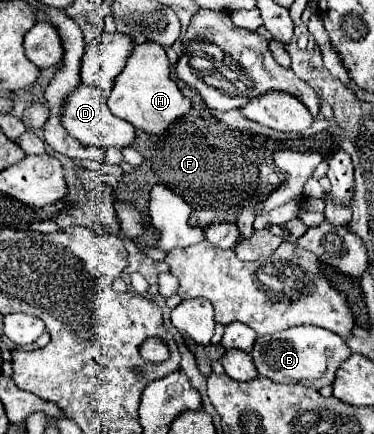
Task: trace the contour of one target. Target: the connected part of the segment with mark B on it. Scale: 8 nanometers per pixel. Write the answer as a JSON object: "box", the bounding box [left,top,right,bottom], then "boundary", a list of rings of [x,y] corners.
{"box":[251,326,351,390],"boundary":[[[295,326],[271,336],[255,340],[251,350],[255,368],[259,374],[271,378],[277,384],[303,384],[315,390],[335,382],[335,372],[343,360],[351,356],[351,348],[345,340],[319,326]]]}

